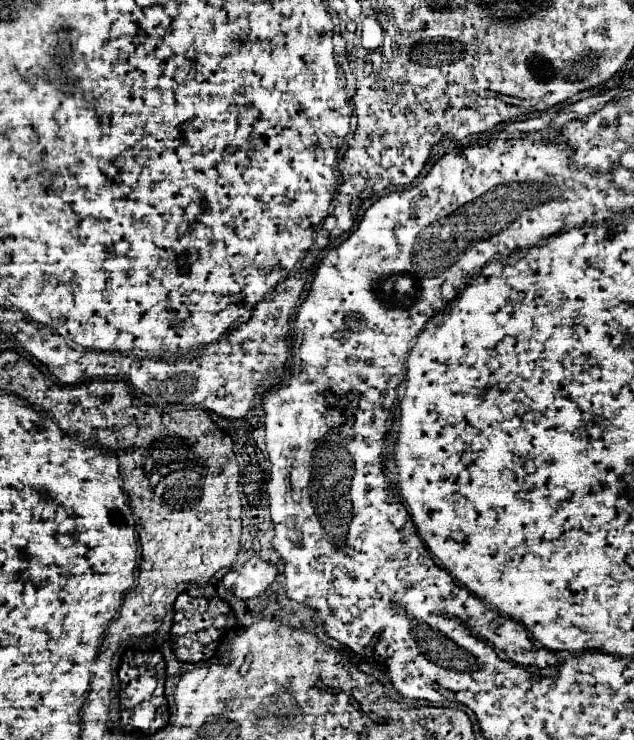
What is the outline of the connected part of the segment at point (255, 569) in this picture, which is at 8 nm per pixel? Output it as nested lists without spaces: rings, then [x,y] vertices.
[[[260,557],[248,559],[244,565],[236,567],[234,571],[228,571],[222,579],[222,583],[240,599],[258,597],[266,591],[266,587],[274,581],[278,575],[276,565],[262,561]]]

